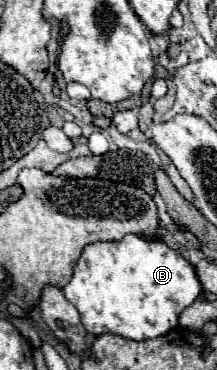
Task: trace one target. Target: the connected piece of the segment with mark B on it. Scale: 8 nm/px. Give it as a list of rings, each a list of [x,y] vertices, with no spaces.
[[[127,234],[119,242],[85,246],[63,294],[79,310],[89,334],[117,334],[141,342],[177,328],[179,314],[197,300],[201,290],[195,270],[177,250],[161,240]]]

